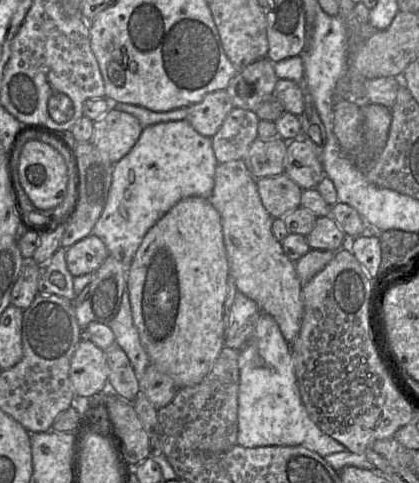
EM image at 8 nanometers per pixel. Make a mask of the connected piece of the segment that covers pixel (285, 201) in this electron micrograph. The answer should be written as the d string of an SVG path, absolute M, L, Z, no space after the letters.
M285 173L257 180L262 203L273 218L283 218L301 206L302 189Z

